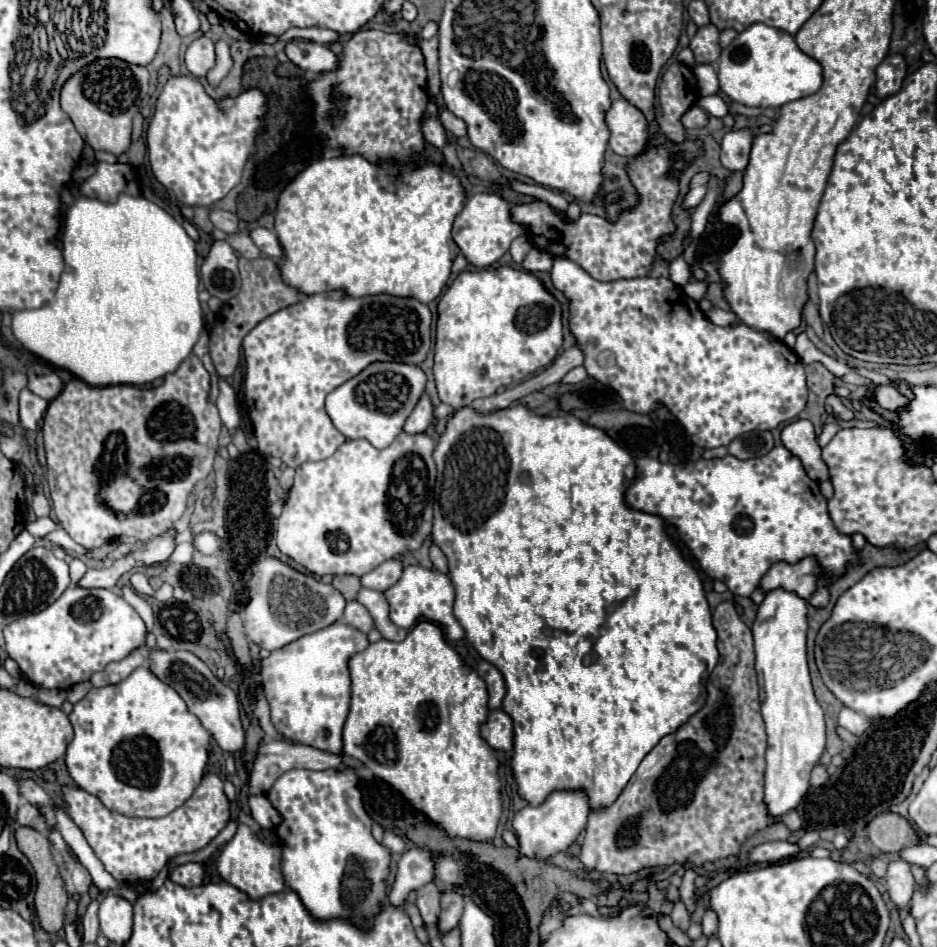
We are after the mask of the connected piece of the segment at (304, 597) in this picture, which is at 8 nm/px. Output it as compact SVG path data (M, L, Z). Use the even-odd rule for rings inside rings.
M265 555L251 565L249 603L243 607L243 621L247 637L263 649L275 651L303 635L315 633L343 617L345 599L333 593L335 587L321 583L311 575L303 575L277 557Z

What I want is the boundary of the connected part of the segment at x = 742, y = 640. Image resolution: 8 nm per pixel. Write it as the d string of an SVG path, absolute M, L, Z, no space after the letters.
M725 619L713 625L719 635L717 647L721 659L707 681L707 703L679 731L659 741L659 745L643 759L637 773L631 777L629 785L611 807L593 811L589 815L579 853L579 861L585 865L585 871L631 875L641 869L669 867L673 863L685 867L703 867L707 861L737 855L741 843L747 837L771 823L763 805L767 741L759 711L753 635L745 623L729 623Z

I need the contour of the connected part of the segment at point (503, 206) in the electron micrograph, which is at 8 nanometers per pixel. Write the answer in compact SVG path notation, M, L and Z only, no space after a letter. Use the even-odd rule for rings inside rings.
M477 193L467 199L463 211L453 223L453 239L475 267L487 267L499 261L507 251L513 239L527 235L527 229L511 219L511 205L497 193Z

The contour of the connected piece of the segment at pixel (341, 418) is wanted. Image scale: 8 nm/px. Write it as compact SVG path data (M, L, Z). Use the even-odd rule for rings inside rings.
M371 363L359 375L331 391L325 399L325 409L333 425L347 439L367 439L373 447L389 447L403 431L403 423L425 391L425 373L407 363Z

